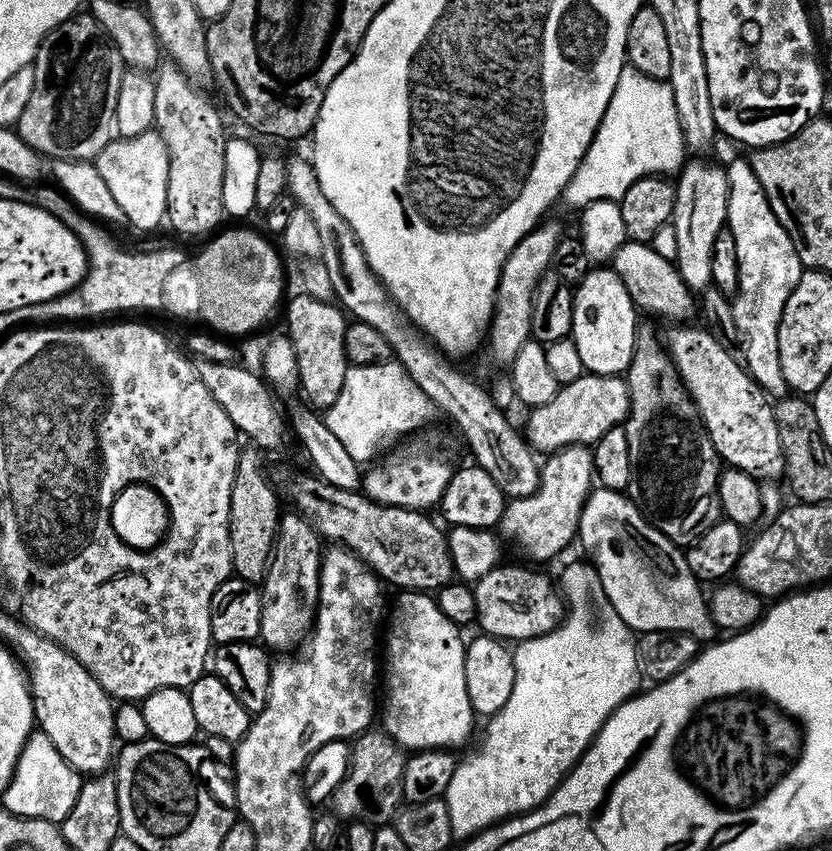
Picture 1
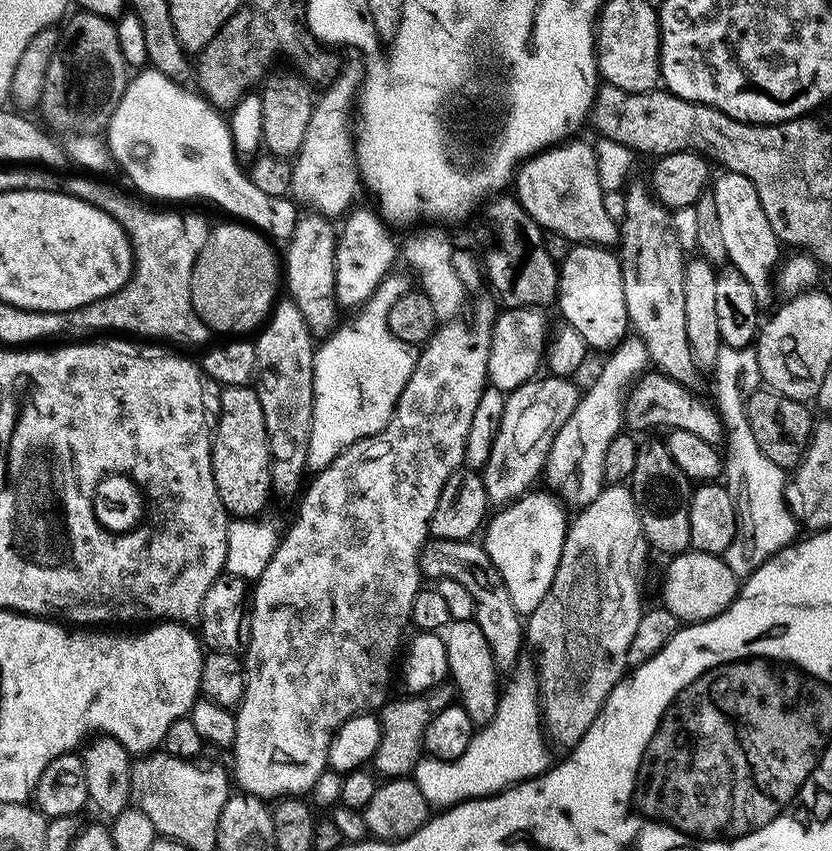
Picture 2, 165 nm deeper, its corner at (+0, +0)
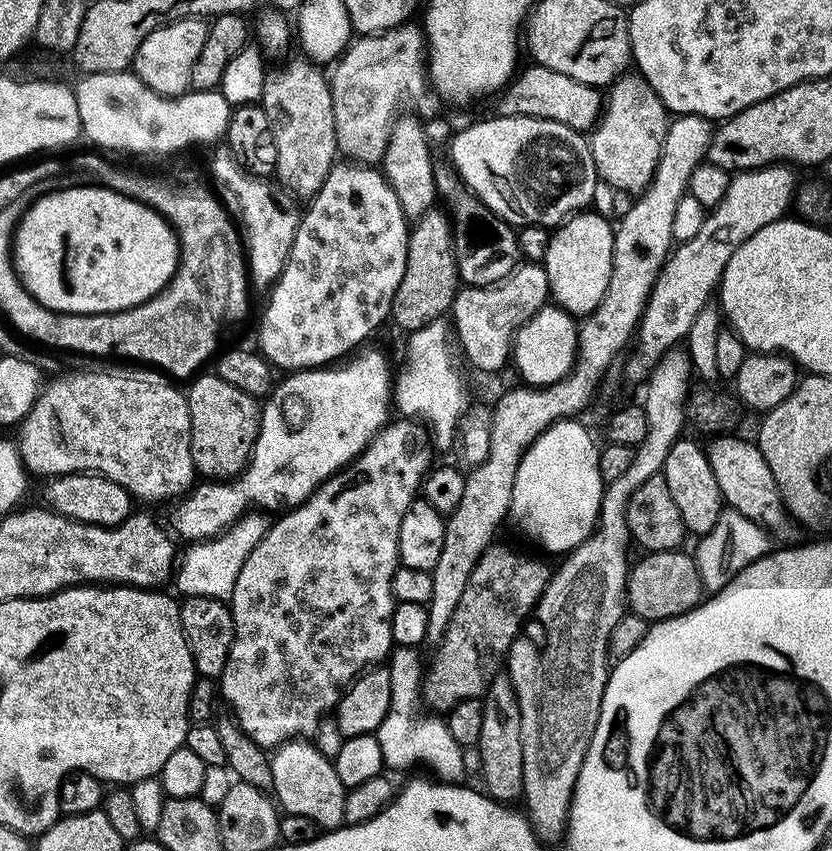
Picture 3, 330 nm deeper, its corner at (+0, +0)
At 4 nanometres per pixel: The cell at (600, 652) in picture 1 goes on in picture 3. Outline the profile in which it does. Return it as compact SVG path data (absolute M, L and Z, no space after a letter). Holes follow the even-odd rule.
M393 647L390 657L390 711L376 728L375 736L378 746L382 746L382 758L385 769L397 768L404 772L415 764L425 764L431 775L441 782L460 782L465 779L463 766L465 749L450 738L447 723L439 715L420 716L422 709L422 668L420 672L420 656L416 648Z

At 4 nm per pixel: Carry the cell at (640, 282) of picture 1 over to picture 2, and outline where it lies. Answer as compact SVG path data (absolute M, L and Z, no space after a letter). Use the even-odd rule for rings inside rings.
M576 139L545 148L523 161L514 177L514 195L545 233L561 235L576 244L619 245L617 221L610 219L602 206L605 191L598 178L595 147Z

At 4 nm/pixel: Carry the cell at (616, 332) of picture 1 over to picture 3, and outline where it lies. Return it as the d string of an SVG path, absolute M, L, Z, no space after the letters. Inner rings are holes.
M592 211L577 212L555 229L543 260L551 299L576 318L589 316L602 302L606 286L610 286L614 228L611 223L608 225L607 215L599 216Z

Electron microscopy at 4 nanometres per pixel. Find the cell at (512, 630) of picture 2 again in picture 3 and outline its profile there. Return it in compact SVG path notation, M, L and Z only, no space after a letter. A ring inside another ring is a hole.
M506 674L493 675L488 681L488 690L482 697L482 734L478 749L481 766L479 775L484 776L483 791L493 800L516 802L524 795L522 778L522 714L518 710L518 698L512 680Z

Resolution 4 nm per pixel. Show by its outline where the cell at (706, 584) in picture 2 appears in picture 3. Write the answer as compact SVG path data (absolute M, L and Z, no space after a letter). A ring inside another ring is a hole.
M684 550L650 552L631 565L628 574L626 604L631 615L641 616L649 622L669 620L686 614L702 600L702 585L695 559Z

